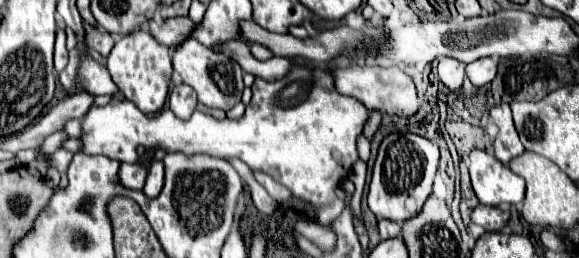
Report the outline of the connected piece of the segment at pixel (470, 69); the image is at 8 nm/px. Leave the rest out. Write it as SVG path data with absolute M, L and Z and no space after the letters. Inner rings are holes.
M481 58L467 66L467 76L475 86L485 86L497 76L497 64L495 58Z

